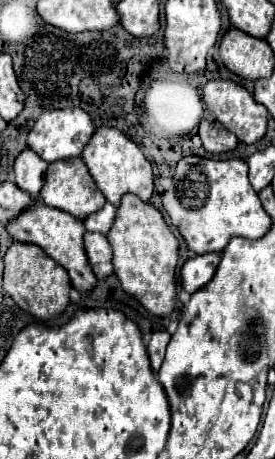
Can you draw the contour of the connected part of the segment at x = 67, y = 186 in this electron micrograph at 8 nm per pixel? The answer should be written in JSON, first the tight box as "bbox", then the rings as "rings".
{"bbox":[41,158,105,220],"rings":[[[81,158],[57,160],[57,162],[49,164],[47,176],[45,176],[45,186],[41,190],[41,200],[51,208],[69,212],[77,220],[83,220],[85,216],[101,210],[101,206],[105,204],[105,196],[97,188],[95,180],[91,178],[91,174],[89,174],[89,170],[87,170],[87,166],[85,166],[85,162]]]}

